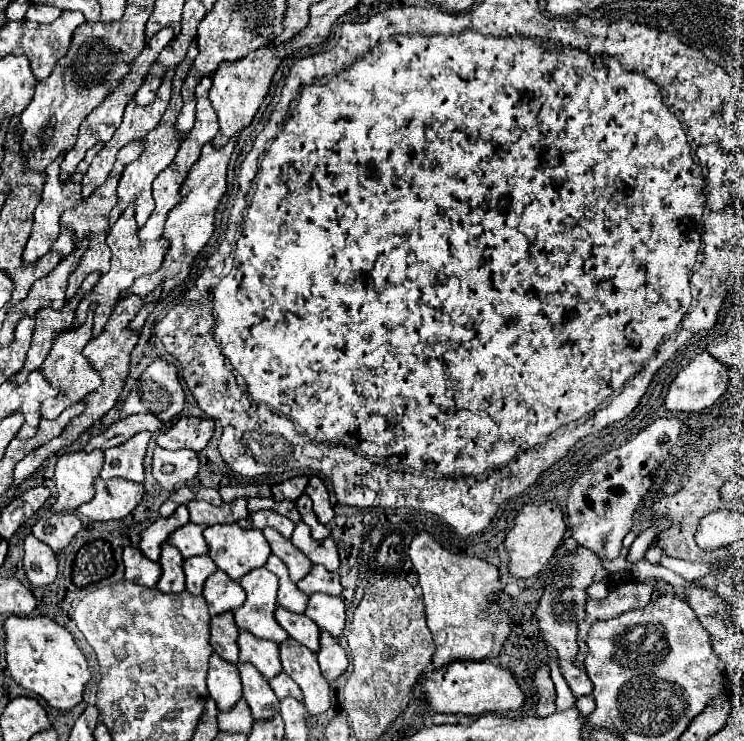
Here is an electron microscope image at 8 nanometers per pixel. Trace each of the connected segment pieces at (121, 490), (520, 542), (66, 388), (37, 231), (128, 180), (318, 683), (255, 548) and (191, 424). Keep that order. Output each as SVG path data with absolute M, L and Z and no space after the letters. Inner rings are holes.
M96 479L92 501L78 507L78 511L94 521L110 521L126 517L142 501L142 483L126 479Z
M548 501L542 505L524 505L514 519L514 527L508 531L504 539L504 549L510 557L508 563L510 575L516 579L528 579L540 573L546 567L546 563L552 559L554 551L560 547L564 531L566 531L564 513L558 503Z
M90 305L88 319L86 319L80 327L76 327L76 329L64 333L64 335L60 335L60 337L56 339L54 347L50 349L48 359L46 359L44 365L42 365L44 377L46 377L50 383L54 383L56 389L60 389L60 395L58 395L58 397L48 399L48 401L42 403L42 409L40 409L40 411L42 411L42 417L46 417L46 419L56 419L66 407L70 407L72 403L84 399L88 393L96 391L98 385L102 385L102 377L98 375L98 371L90 365L90 361L88 361L88 359L84 357L84 353L82 353L82 349L86 347L86 343L88 343L90 337L92 337L92 313L94 313L94 305Z
M100 143L100 145L96 145L96 147L92 147L88 153L86 153L86 157L84 157L84 161L76 167L76 173L74 175L70 175L66 181L62 181L60 179L60 169L58 169L58 161L54 161L52 165L48 165L48 169L46 169L46 173L48 173L48 179L46 179L46 185L44 185L44 193L42 193L42 201L40 201L40 205L36 207L36 211L34 211L34 225L32 225L32 233L30 233L30 239L28 239L28 243L26 243L26 249L24 249L24 261L26 263L32 263L32 261L38 261L42 255L46 255L48 251L50 251L50 247L52 247L52 243L58 239L58 233L60 233L60 215L66 211L66 209L70 209L70 207L74 207L74 205L78 205L78 203L82 203L82 185L80 185L80 181L82 181L82 177L84 177L84 173L86 173L86 169L88 169L88 165L90 165L90 161L94 159L94 155L102 149L104 145Z
M194 39L194 41L190 43L190 49L188 49L186 59L182 61L182 65L176 67L176 75L174 75L174 81L172 81L172 99L170 99L170 103L168 103L166 113L162 115L160 123L146 135L146 139L144 139L144 153L138 157L138 161L130 163L130 165L124 169L122 177L120 177L120 183L118 183L117 188L118 202L116 207L112 209L112 213L110 213L110 223L114 223L114 221L120 217L120 213L126 209L126 205L128 205L130 201L136 201L136 221L138 221L140 227L146 223L146 219L148 219L150 213L154 211L152 181L158 177L158 173L160 173L162 169L166 169L166 167L172 163L172 157L176 157L176 151L178 151L178 147L180 147L180 141L178 141L180 135L178 135L178 129L176 129L176 117L178 117L178 113L180 113L180 109L182 109L180 87L182 87L182 83L184 83L184 79L186 79L186 75L188 75L188 71L190 71L190 67L192 67L196 55L198 55L198 43L196 43L196 39Z
M288 639L280 645L280 659L284 673L292 677L304 693L304 705L310 715L320 715L330 707L330 687L322 677L316 653L302 647L298 641Z
M236 523L206 527L204 537L212 561L234 581L252 569L264 567L270 557L270 547L264 541L264 535L254 529L242 529Z
M180 417L168 431L158 435L158 445L164 449L202 451L214 435L214 421L200 417Z

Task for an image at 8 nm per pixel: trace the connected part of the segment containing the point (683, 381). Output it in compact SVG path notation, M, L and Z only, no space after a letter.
M708 353L696 355L672 381L664 407L670 413L696 413L710 407L728 387L728 369Z

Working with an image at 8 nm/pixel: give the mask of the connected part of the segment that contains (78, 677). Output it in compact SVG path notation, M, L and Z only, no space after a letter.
M8 617L6 631L6 661L12 679L22 687L46 699L54 709L72 709L82 701L84 685L90 679L84 653L74 643L72 635L48 617Z

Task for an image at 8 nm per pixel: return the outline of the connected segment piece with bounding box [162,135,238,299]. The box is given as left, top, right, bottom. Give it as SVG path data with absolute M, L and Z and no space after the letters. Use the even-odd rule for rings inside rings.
M238 135L234 139L230 139L230 143L222 149L214 149L212 143L206 143L202 147L202 155L200 155L198 163L192 167L192 171L188 173L188 177L182 185L182 191L180 191L182 193L182 203L176 205L168 213L166 227L164 227L164 237L170 241L170 249L168 249L168 253L164 257L164 263L162 263L162 269L166 269L164 277L162 277L162 285L164 285L162 299L166 297L166 293L172 287L180 285L188 277L194 257L200 253L200 249L208 243L208 239L214 233L214 215L216 215L216 209L220 205L222 195L226 193L228 161L230 161L230 155L234 151L236 141L238 141Z

